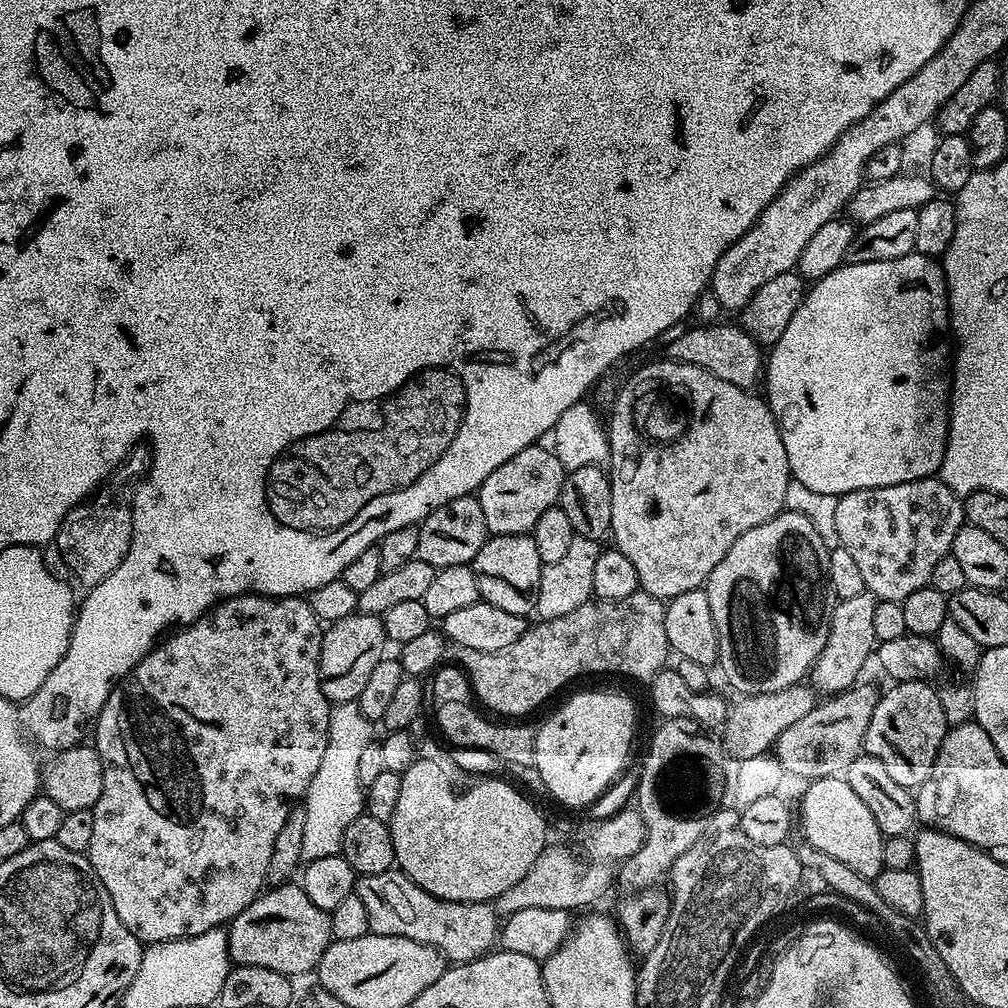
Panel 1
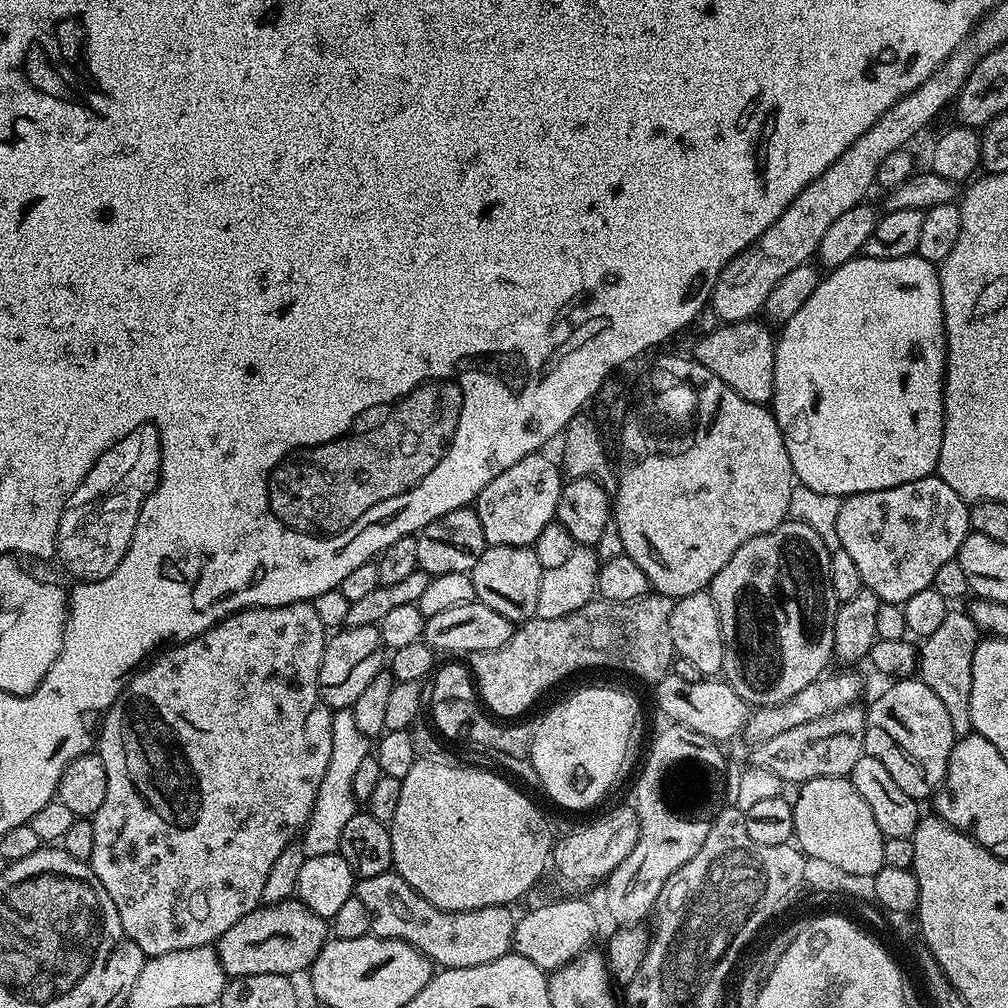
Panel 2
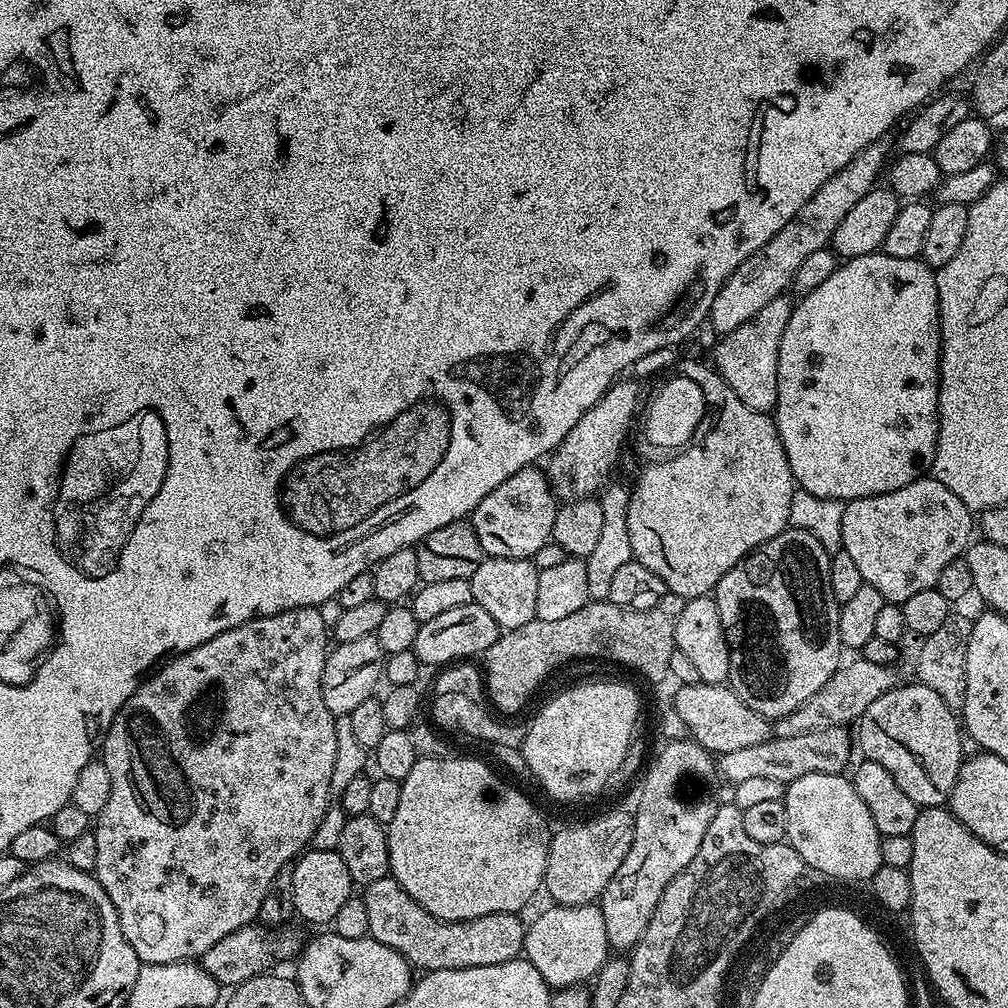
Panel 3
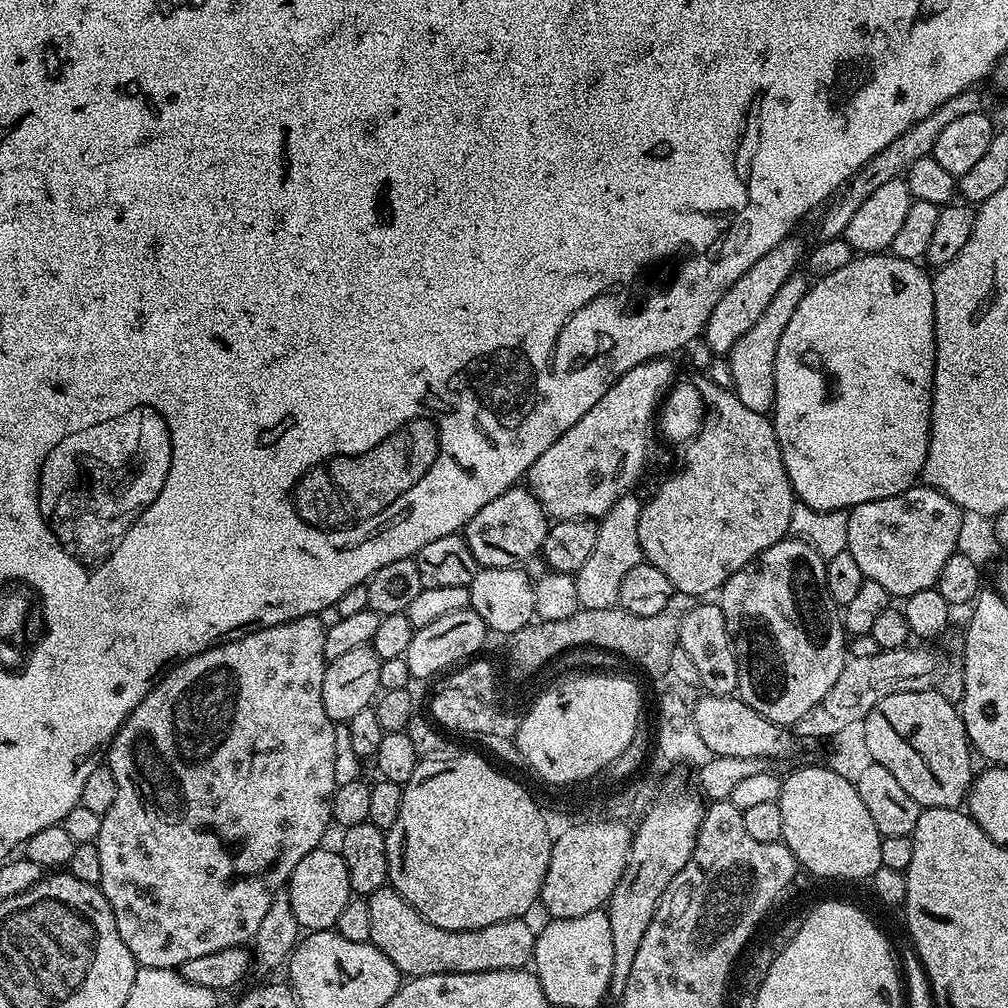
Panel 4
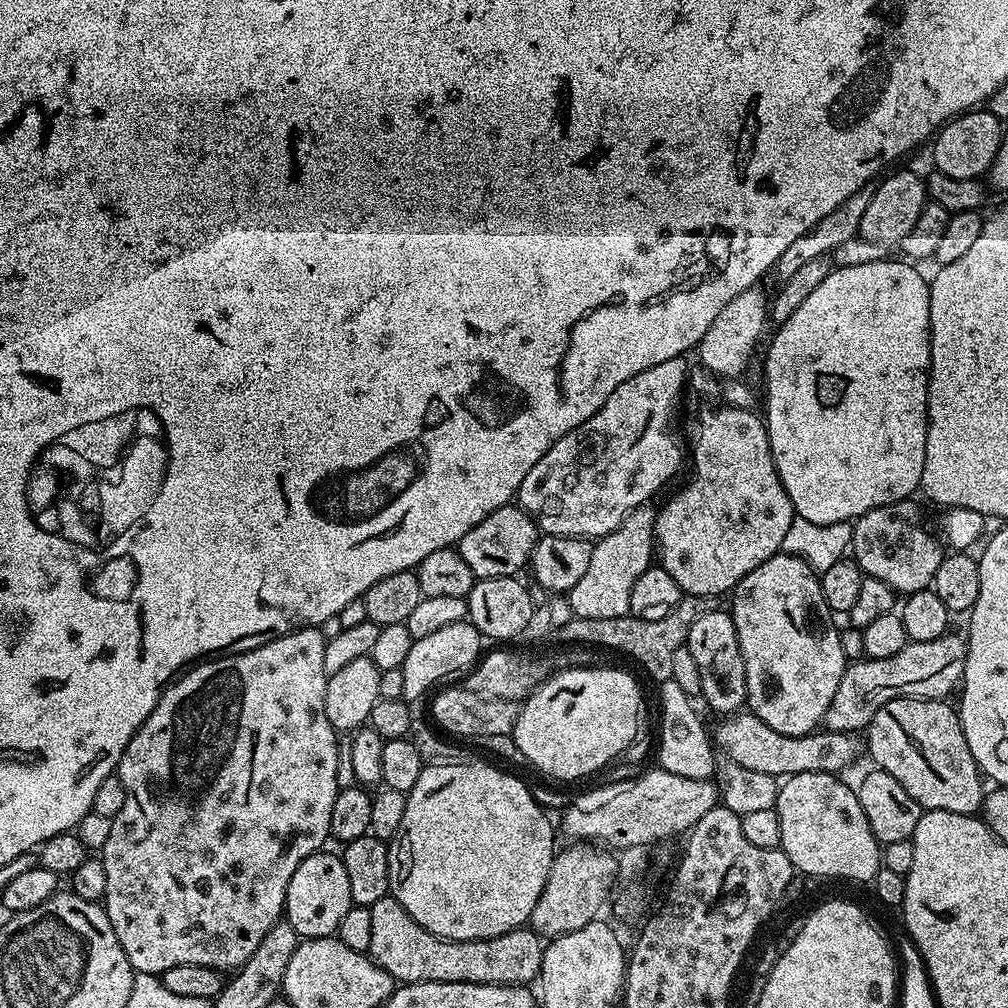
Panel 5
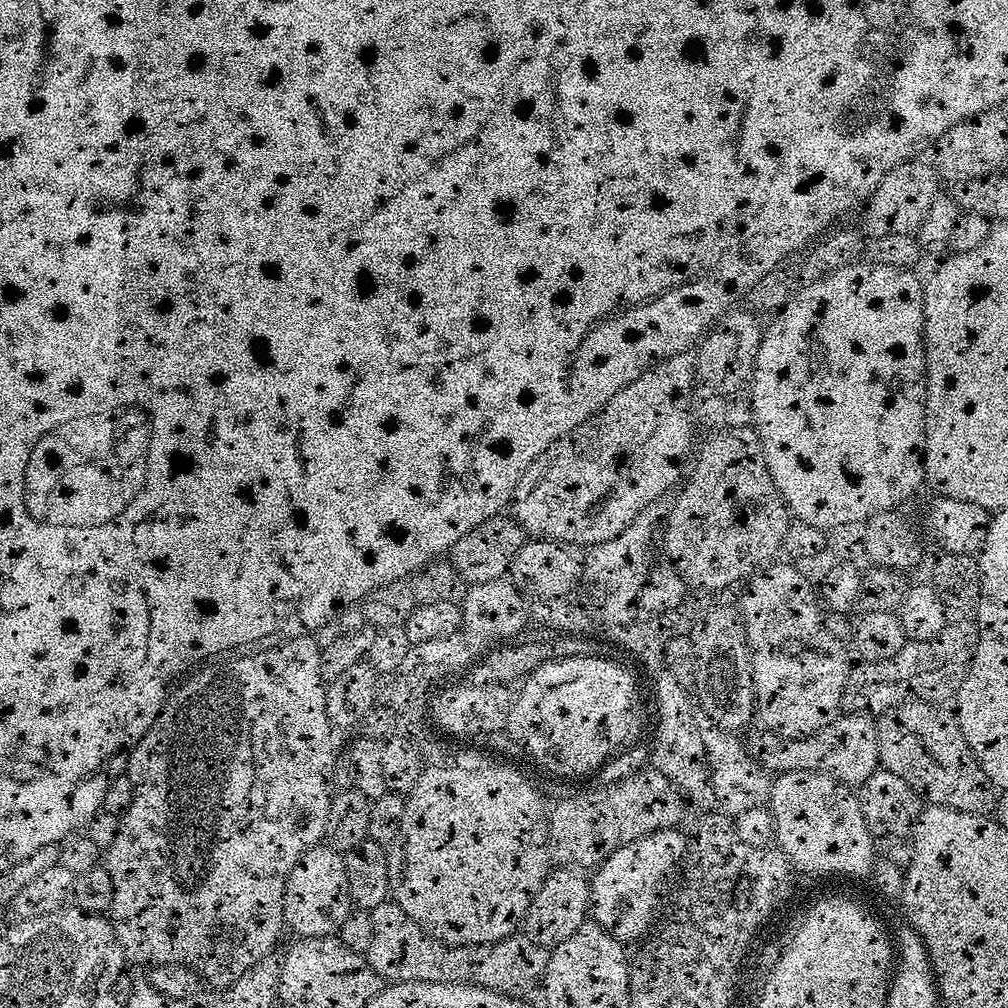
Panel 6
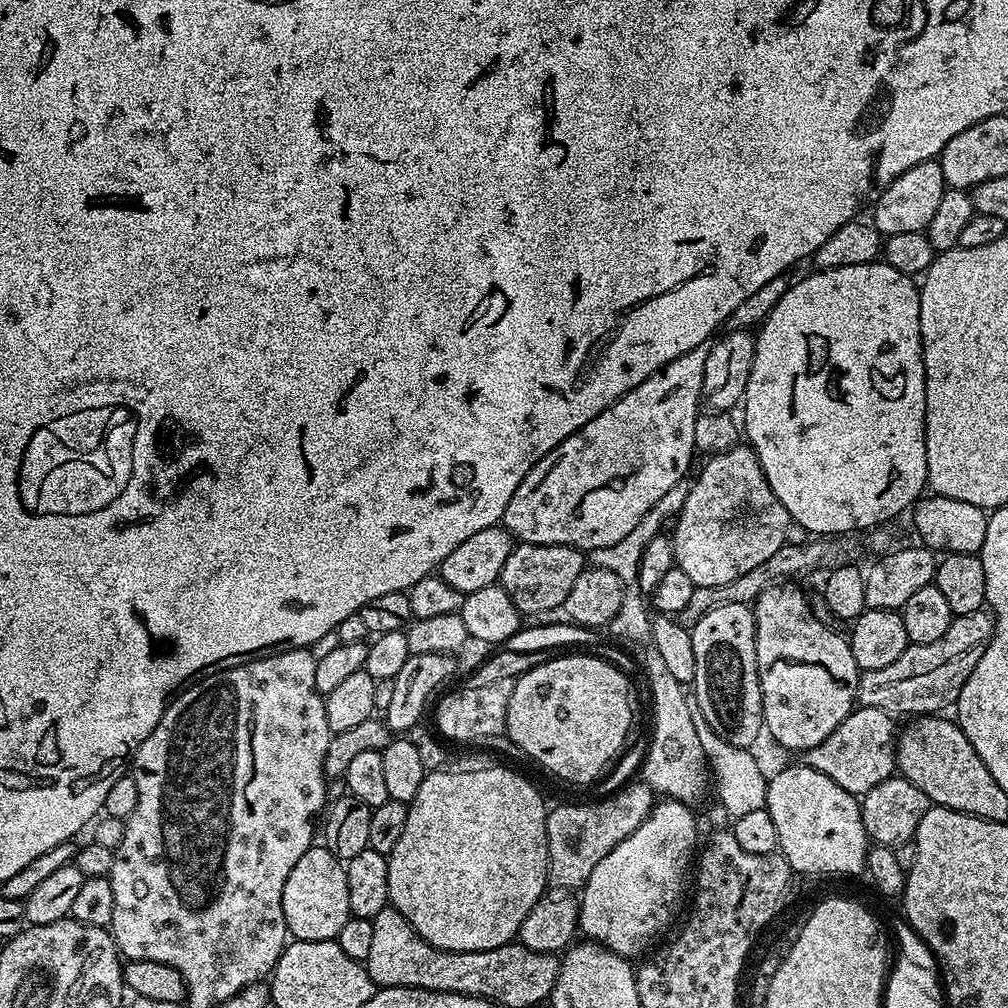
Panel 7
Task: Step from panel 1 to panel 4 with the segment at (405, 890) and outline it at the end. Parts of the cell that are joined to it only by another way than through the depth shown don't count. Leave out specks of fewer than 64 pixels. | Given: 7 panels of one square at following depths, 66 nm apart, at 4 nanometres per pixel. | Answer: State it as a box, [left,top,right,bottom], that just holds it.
[366,886,536,978]

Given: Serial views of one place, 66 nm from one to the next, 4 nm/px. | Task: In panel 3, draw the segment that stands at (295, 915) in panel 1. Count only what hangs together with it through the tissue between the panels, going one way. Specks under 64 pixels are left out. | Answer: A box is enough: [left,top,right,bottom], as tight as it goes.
[202,922,302,986]

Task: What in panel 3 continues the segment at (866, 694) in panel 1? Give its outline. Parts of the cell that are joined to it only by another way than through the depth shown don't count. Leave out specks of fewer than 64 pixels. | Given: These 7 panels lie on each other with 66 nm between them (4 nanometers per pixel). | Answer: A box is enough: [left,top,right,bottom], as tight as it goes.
[718,728,854,786]

